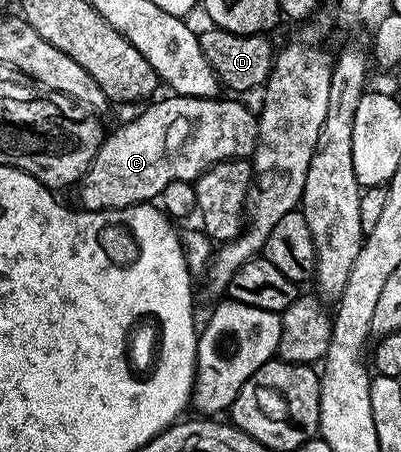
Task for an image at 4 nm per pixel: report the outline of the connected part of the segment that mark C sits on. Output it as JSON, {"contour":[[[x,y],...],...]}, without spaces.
{"contour":[[[168,95],[162,101],[154,100],[154,105],[146,104],[138,117],[121,125],[113,134],[106,136],[101,142],[99,151],[91,163],[91,167],[81,177],[75,192],[81,202],[82,210],[94,213],[100,209],[126,209],[132,205],[152,202],[160,198],[163,187],[176,181],[196,182],[201,174],[220,161],[235,161],[252,158],[257,149],[257,126],[259,117],[244,105],[244,100],[224,101],[221,95],[215,97],[182,97]]]}

